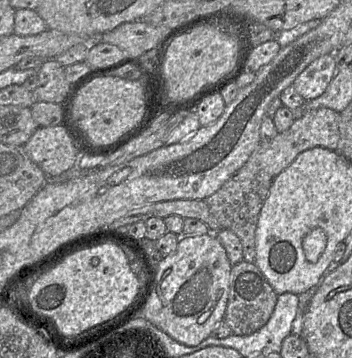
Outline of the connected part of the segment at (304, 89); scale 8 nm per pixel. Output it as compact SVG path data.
M326 54L310 63L297 76L292 86L305 101L310 101L325 92L335 72L334 54Z

